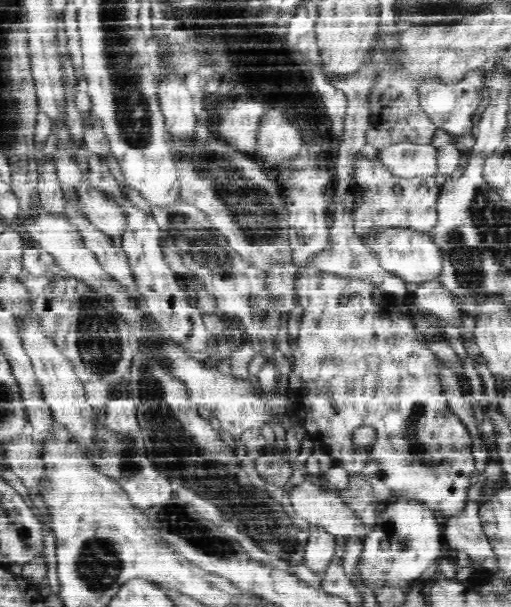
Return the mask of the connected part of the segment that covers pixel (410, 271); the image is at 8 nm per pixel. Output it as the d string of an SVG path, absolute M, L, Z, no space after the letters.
M381 226L365 230L360 239L379 258L385 271L401 275L405 281L429 281L437 277L437 273L441 271L441 251L437 249L427 232L413 228Z

